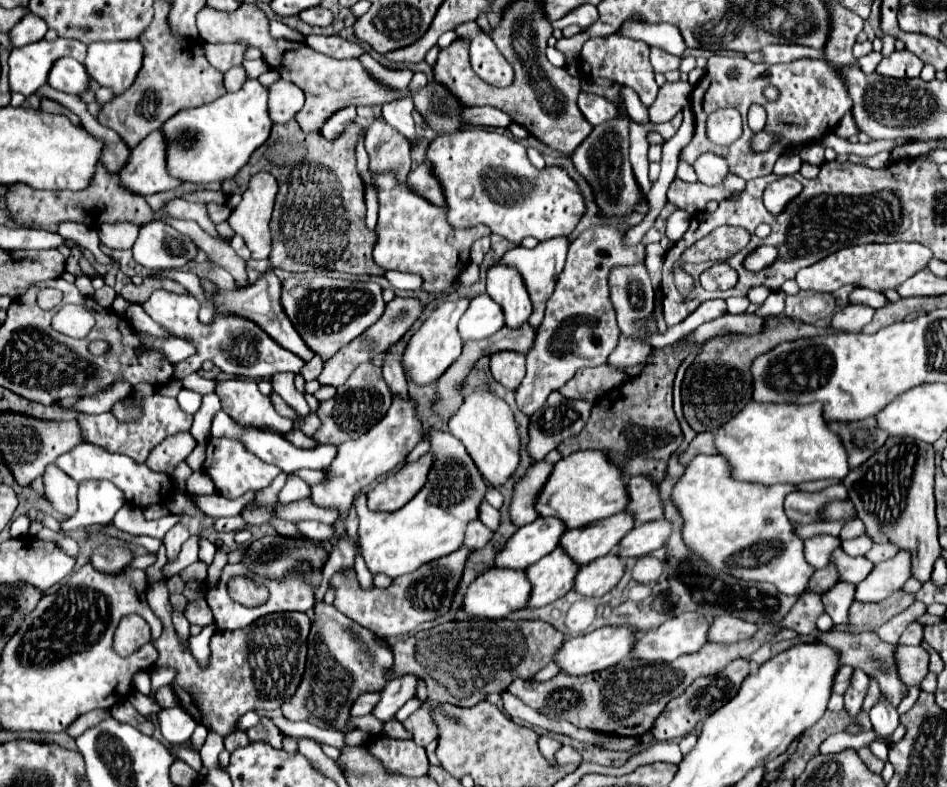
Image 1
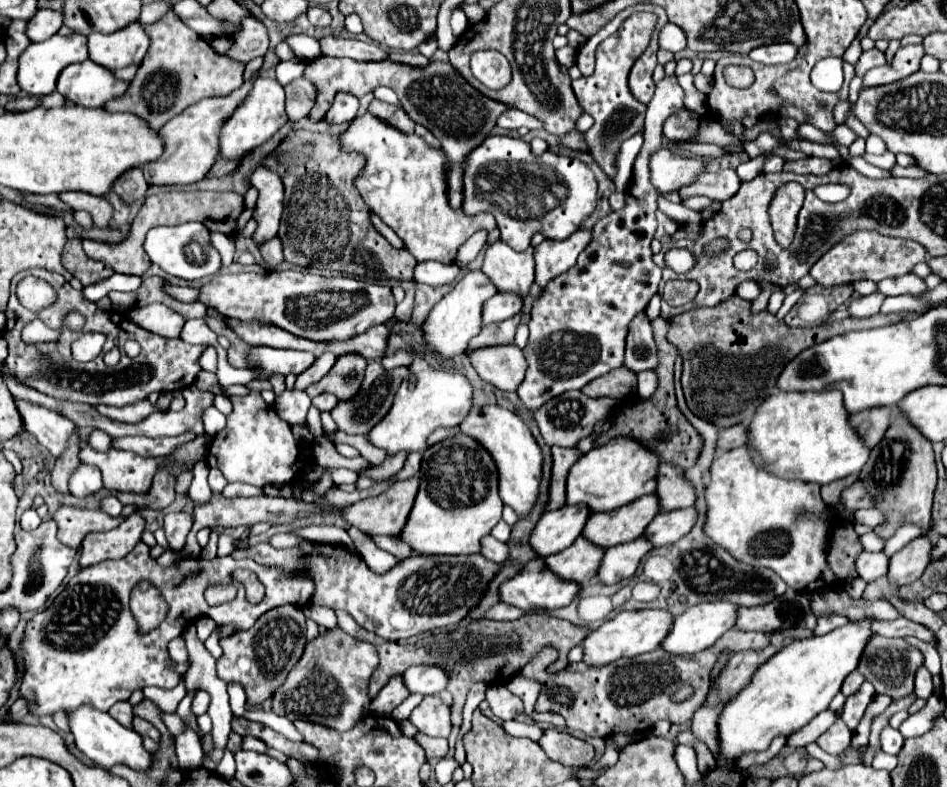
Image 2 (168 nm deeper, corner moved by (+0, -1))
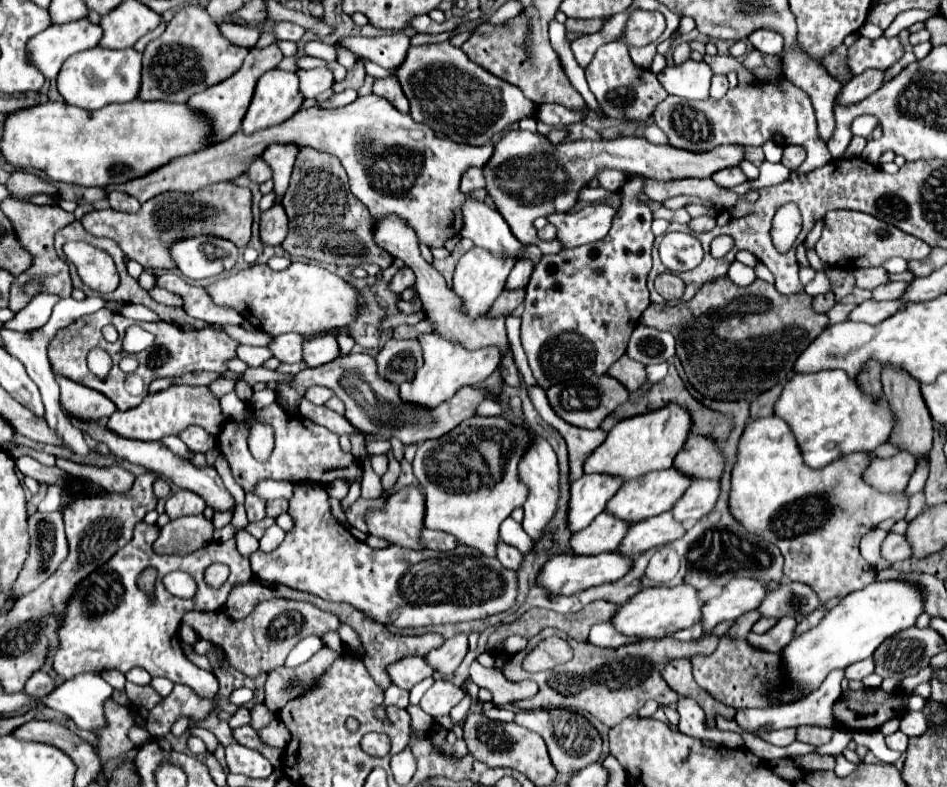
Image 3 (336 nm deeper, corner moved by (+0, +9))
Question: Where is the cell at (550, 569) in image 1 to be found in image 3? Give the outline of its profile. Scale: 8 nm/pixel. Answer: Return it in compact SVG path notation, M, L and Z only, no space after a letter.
M597 515L589 527L571 535L569 545L575 555L599 555L617 551L623 535L631 525L625 521L615 521L613 515Z

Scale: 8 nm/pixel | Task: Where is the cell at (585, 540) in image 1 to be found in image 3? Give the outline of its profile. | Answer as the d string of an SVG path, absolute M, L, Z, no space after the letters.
M673 467L671 469L665 469L665 471L655 471L655 473L647 473L645 477L639 477L635 481L627 481L619 493L615 493L607 507L605 507L605 513L611 513L613 517L617 519L623 519L627 523L637 523L637 521L643 521L643 519L649 519L649 517L655 517L655 515L661 515L663 511L669 511L673 507L673 503L685 493L685 489L691 485L691 479L681 475L679 471L675 471Z

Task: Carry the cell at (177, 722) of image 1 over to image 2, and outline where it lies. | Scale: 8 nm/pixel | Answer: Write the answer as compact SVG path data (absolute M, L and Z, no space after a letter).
M185 729L185 733L175 737L175 749L177 749L177 761L181 769L199 769L203 759L203 749L199 743L199 737Z

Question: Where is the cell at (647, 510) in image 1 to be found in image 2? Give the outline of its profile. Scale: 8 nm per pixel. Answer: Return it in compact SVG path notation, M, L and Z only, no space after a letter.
M661 463L655 493L659 495L663 511L691 507L697 499L693 483L685 479L685 473L673 463Z

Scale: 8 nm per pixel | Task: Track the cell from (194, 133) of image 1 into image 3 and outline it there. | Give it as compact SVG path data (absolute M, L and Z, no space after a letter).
M281 69L273 71L277 73L263 73L257 81L253 101L241 121L241 131L247 135L283 123L299 111L303 103L295 73Z

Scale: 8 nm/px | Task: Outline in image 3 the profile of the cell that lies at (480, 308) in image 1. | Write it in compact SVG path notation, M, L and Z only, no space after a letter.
M519 259L515 263L515 267L511 269L509 277L507 277L507 283L505 283L505 291L515 291L515 289L521 289L527 285L529 277L531 277L531 271L533 271L533 265L529 259Z

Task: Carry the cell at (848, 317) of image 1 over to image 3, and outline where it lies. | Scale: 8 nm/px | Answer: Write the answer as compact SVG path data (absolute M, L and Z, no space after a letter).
M891 281L891 283L879 285L879 287L875 287L871 291L871 299L873 301L891 301L891 299L897 299L905 291L905 287L907 287L905 281Z

